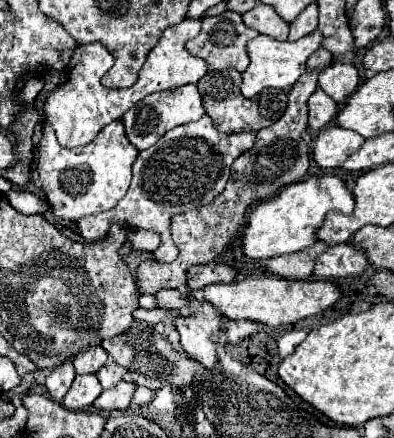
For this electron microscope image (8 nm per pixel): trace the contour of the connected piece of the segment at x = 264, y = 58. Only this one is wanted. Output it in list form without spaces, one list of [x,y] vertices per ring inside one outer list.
[[[314,31],[298,41],[278,41],[272,39],[268,35],[258,35],[254,41],[250,41],[248,45],[248,55],[250,55],[250,67],[242,73],[242,95],[244,97],[254,97],[258,95],[264,87],[276,87],[276,89],[284,89],[288,91],[298,77],[302,75],[302,71],[306,71],[306,61],[308,57],[320,47],[324,35],[320,31]]]

